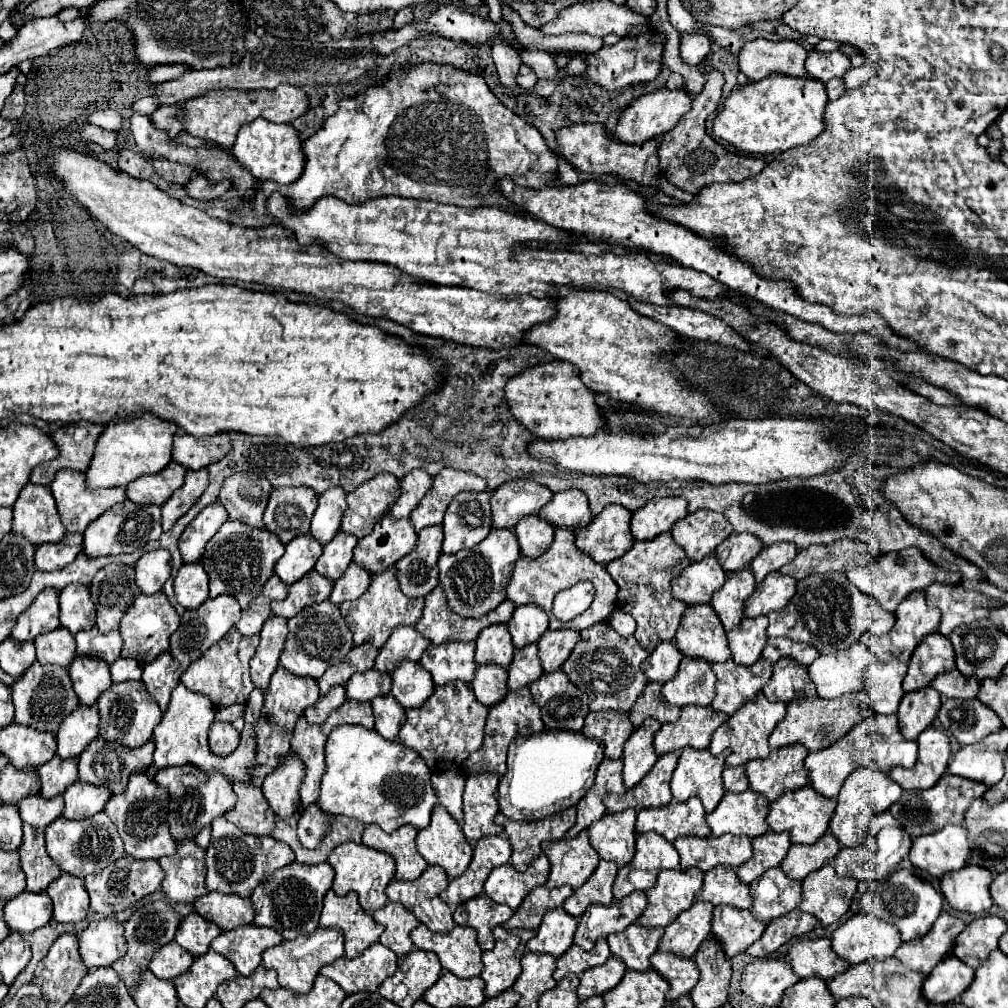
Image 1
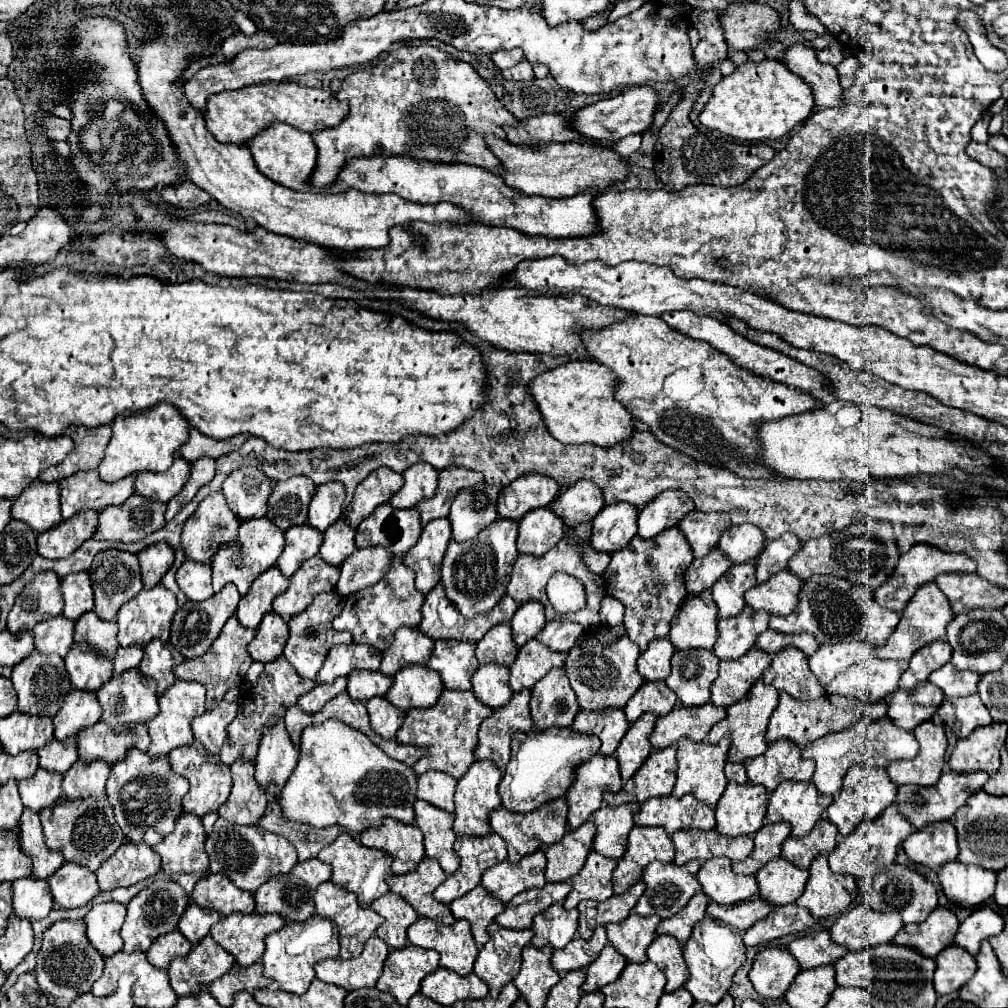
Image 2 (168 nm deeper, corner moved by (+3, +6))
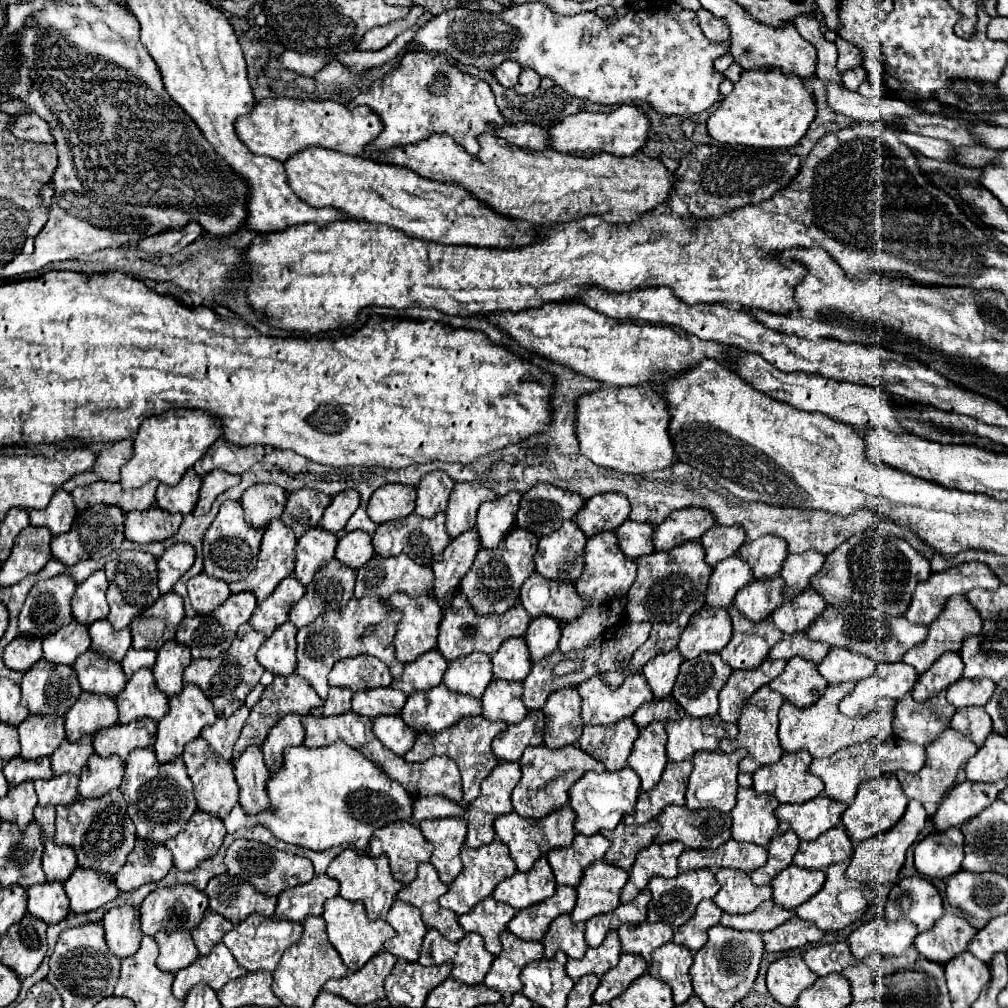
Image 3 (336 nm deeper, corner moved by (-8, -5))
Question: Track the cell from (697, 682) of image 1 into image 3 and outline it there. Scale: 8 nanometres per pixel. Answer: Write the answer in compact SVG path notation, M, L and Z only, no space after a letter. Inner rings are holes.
M701 654L693 660L685 660L681 664L681 672L677 676L673 696L689 716L693 716L693 718L711 718L719 710L717 696L719 696L719 690L723 688L723 684L727 682L729 674L731 674L731 668L721 660L719 654Z

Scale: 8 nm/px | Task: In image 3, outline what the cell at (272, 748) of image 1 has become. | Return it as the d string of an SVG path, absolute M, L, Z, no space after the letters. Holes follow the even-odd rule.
M291 674L291 676L275 676L273 684L265 688L261 700L251 708L251 714L241 730L241 736L233 748L233 760L239 758L239 752L243 752L243 748L251 746L251 744L263 744L269 730L273 728L273 724L277 724L277 720L281 720L287 714L309 714L311 708L321 706L323 700L319 698L319 694L315 694L313 686L303 680L299 674Z

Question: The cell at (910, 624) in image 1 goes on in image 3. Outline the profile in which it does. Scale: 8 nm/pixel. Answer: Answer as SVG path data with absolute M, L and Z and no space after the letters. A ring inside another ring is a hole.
M955 596L955 600L951 600L951 604L947 604L947 608L943 608L943 616L939 616L939 620L935 620L935 624L929 624L927 640L923 644L917 644L915 648L911 648L911 652L907 652L907 656L903 656L903 662L915 666L915 670L919 674L923 674L941 654L961 652L965 638L979 634L981 628L983 628L983 620L981 620L979 612L971 606L967 596Z

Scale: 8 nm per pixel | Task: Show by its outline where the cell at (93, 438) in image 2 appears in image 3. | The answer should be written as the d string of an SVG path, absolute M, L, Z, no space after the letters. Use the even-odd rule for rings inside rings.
M119 440L115 444L111 444L109 448L101 450L95 466L87 472L75 474L71 480L67 480L67 484L63 484L63 490L73 492L73 488L83 486L83 484L91 484L97 480L107 480L107 482L119 482L119 470L123 464L127 464L133 456L133 440Z

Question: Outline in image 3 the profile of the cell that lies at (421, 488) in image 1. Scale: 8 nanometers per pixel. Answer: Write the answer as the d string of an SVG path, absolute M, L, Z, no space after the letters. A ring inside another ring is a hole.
M441 470L429 472L417 486L415 514L423 518L433 518L435 514L445 512L451 490L453 490L453 480L445 472Z

